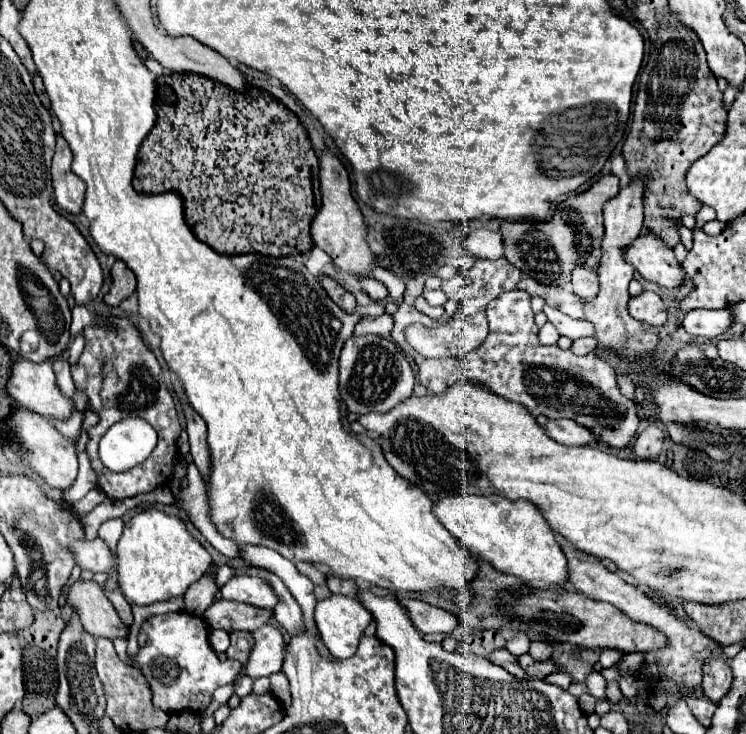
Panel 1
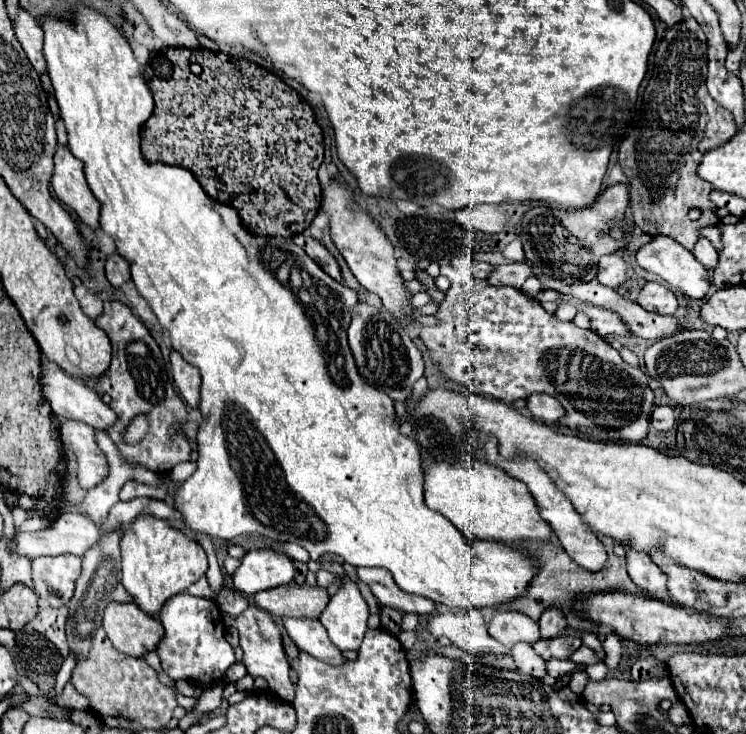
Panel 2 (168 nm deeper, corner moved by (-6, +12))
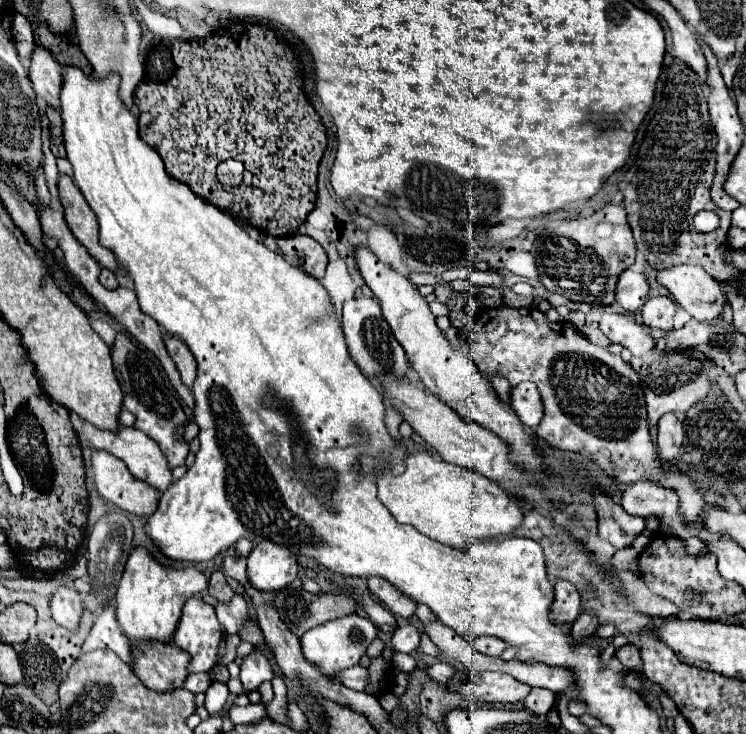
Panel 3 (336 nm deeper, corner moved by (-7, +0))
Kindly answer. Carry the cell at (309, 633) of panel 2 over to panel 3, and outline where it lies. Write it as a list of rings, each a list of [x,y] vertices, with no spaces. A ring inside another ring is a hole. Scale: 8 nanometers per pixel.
[[[354,666],[354,668],[342,670],[336,678],[338,678],[338,682],[342,682],[346,688],[364,690],[366,684],[368,684],[368,670],[362,668],[362,666]]]

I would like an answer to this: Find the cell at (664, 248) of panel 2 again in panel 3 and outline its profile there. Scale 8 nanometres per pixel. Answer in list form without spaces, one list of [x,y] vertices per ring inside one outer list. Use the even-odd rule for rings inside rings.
[[[670,266],[660,270],[656,280],[668,288],[674,300],[696,320],[706,322],[716,318],[726,304],[720,282],[700,266]]]

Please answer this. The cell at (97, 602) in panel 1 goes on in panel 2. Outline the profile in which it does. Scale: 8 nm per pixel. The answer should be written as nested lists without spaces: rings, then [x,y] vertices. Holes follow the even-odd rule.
[[[109,604],[103,616],[103,628],[117,650],[127,656],[143,658],[155,650],[163,638],[159,620],[141,612],[135,604]]]

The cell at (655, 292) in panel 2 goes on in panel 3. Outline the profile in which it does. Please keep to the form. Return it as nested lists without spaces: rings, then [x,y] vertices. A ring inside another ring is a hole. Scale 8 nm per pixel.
[[[650,296],[642,306],[642,322],[650,328],[672,330],[674,328],[676,304],[666,296]]]

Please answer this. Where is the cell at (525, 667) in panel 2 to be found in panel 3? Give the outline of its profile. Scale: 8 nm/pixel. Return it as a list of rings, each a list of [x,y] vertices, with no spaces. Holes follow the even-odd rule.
[[[530,688],[530,694],[526,696],[524,706],[526,706],[530,712],[542,716],[542,714],[548,714],[548,712],[550,712],[550,708],[552,708],[552,704],[554,704],[554,698],[556,698],[554,692],[550,692],[550,690],[546,690],[546,688]]]

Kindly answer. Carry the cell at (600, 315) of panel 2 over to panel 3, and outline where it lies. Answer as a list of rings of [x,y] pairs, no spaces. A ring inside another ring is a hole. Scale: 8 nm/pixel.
[[[604,312],[600,320],[600,330],[614,344],[620,344],[626,350],[630,350],[632,356],[642,356],[654,348],[654,338],[650,336],[650,332],[642,324],[628,320],[622,314]]]

